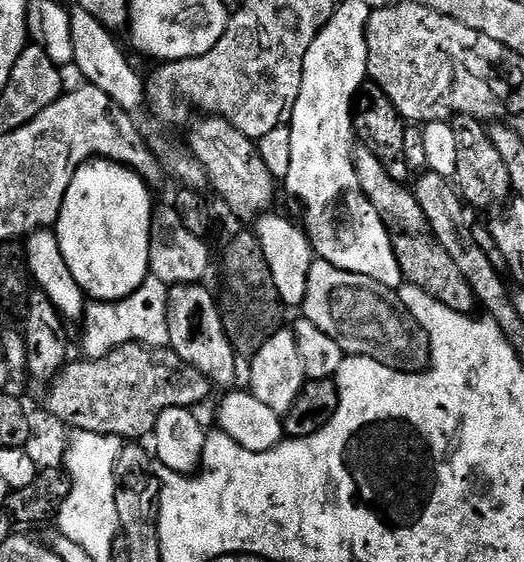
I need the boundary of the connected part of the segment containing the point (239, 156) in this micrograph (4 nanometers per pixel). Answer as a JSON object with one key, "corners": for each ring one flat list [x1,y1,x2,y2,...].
{"corners":[[207,114,199,119,203,120,192,122,185,144,197,162,205,166,210,191,215,191,239,220,251,222,272,211,277,181,273,174,269,174,269,166,261,162,258,143,241,134,241,130,225,118]]}

